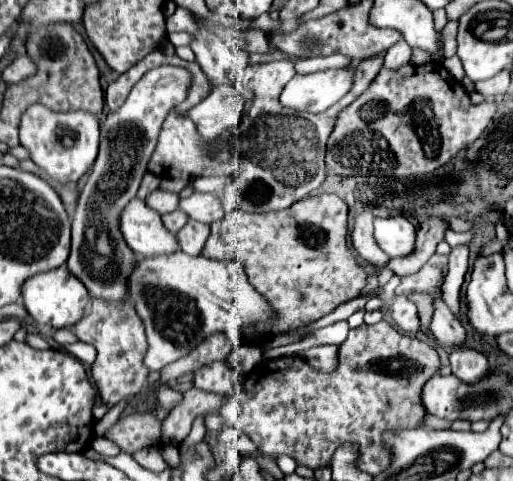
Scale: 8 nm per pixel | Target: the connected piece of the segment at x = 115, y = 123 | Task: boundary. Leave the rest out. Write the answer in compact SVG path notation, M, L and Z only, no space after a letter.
M163 65L159 69L151 69L143 75L143 81L137 81L131 89L125 105L119 111L109 113L101 125L99 155L89 181L81 189L73 217L71 255L67 259L69 271L83 281L91 297L111 303L127 299L125 283L133 269L135 255L119 233L119 213L137 195L141 177L147 173L147 163L157 145L159 129L169 111L187 97L189 79L189 73L181 67Z

